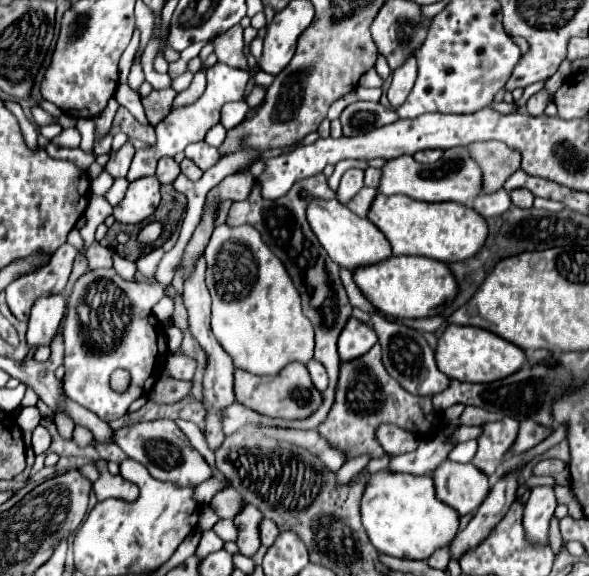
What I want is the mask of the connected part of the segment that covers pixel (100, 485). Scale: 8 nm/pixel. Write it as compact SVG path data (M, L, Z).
M100 459L96 463L100 477L94 483L94 491L98 501L104 501L108 497L116 497L116 499L124 499L124 501L134 501L138 497L138 487L130 481L126 481L122 475L111 475L108 473L108 463L104 459Z

